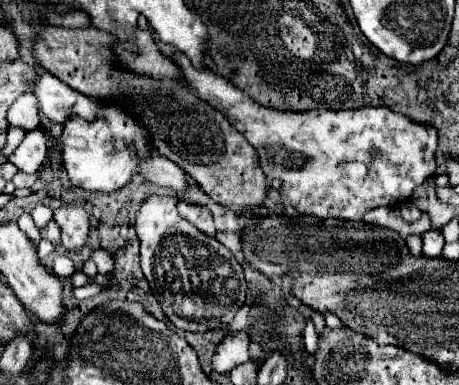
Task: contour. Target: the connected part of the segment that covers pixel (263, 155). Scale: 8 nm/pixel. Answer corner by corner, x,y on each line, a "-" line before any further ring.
156,35
154,41
162,55
170,57
186,75
186,83
196,89
200,99
206,99
212,107
218,107
228,121
242,131
250,145
260,155
260,167
266,177
278,177
284,181
280,195
284,195
298,213
316,215
320,219
336,217
336,219
350,219
360,221
368,209
394,205
398,203
398,193
412,193
418,185
422,185
428,177
436,173
434,151
438,145
438,133
434,127
412,123
408,117
398,115
386,107
362,107
362,109
344,109
344,111
330,111
330,109
312,109
312,111
276,111
262,107
250,99
244,91
234,87
222,75
216,75
210,67
196,69
190,59
180,51
168,51
168,45
162,43

